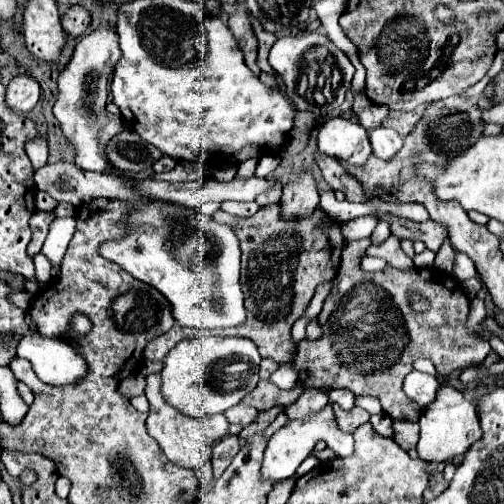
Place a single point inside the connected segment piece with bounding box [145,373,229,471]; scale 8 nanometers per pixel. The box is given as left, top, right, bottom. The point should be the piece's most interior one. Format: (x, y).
(187, 441)

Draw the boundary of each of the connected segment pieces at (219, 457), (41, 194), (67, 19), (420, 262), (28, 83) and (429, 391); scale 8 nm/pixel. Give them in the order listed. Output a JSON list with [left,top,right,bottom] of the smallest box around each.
[[213,435,239,481],[35,191,57,211],[61,5,91,39],[413,249,434,269],[5,75,41,113],[403,371,441,409]]

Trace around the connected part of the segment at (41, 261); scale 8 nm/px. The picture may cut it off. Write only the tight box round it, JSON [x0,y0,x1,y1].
[33,253,51,281]

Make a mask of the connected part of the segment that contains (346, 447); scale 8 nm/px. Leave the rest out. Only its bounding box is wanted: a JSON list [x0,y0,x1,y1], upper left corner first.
[261,405,353,483]

